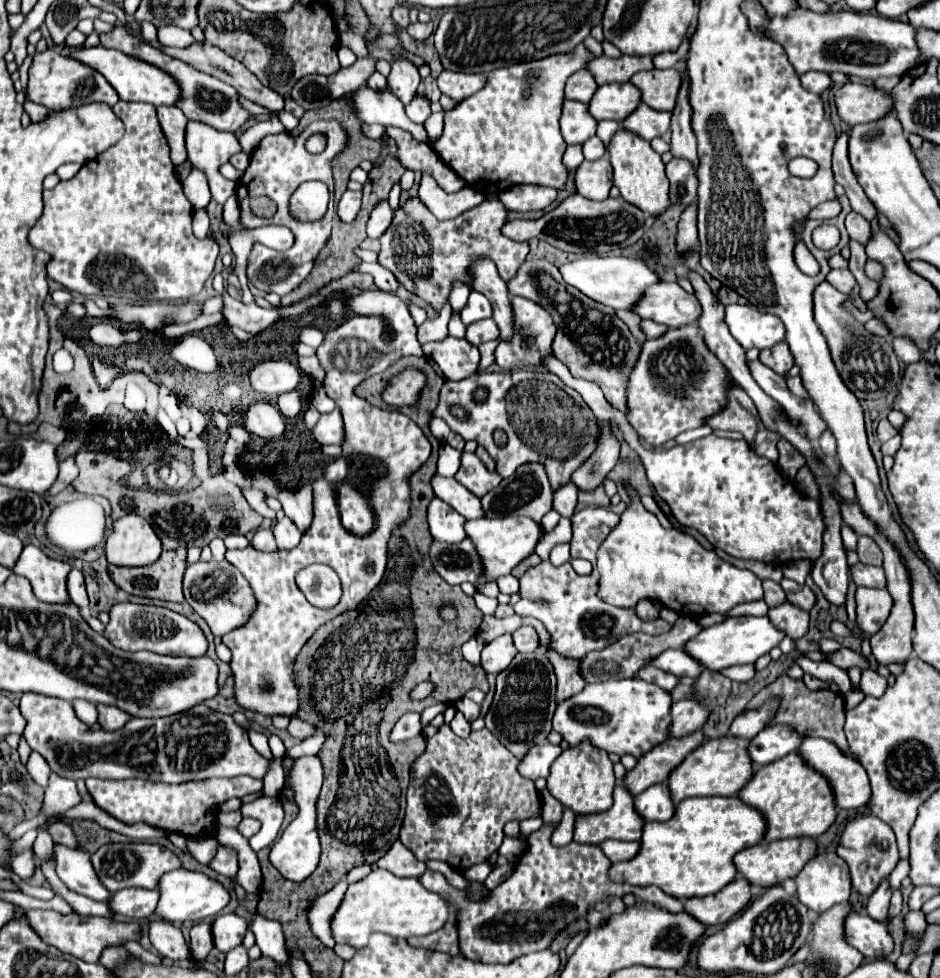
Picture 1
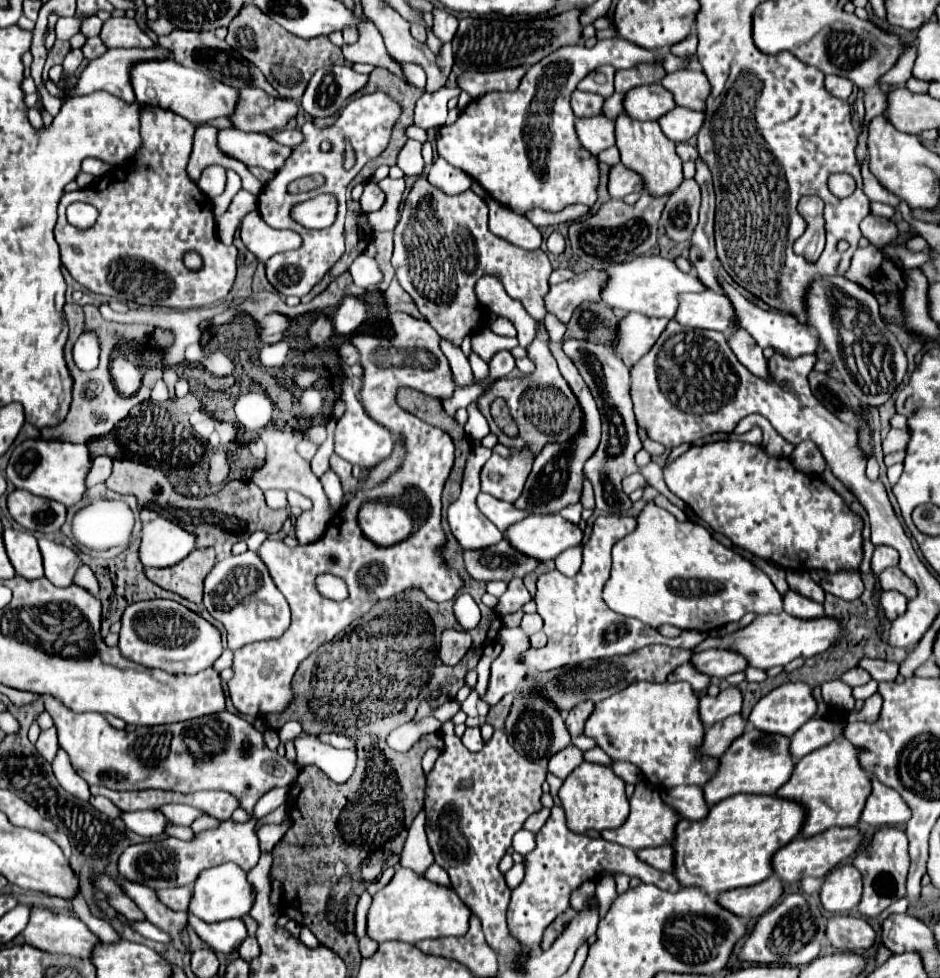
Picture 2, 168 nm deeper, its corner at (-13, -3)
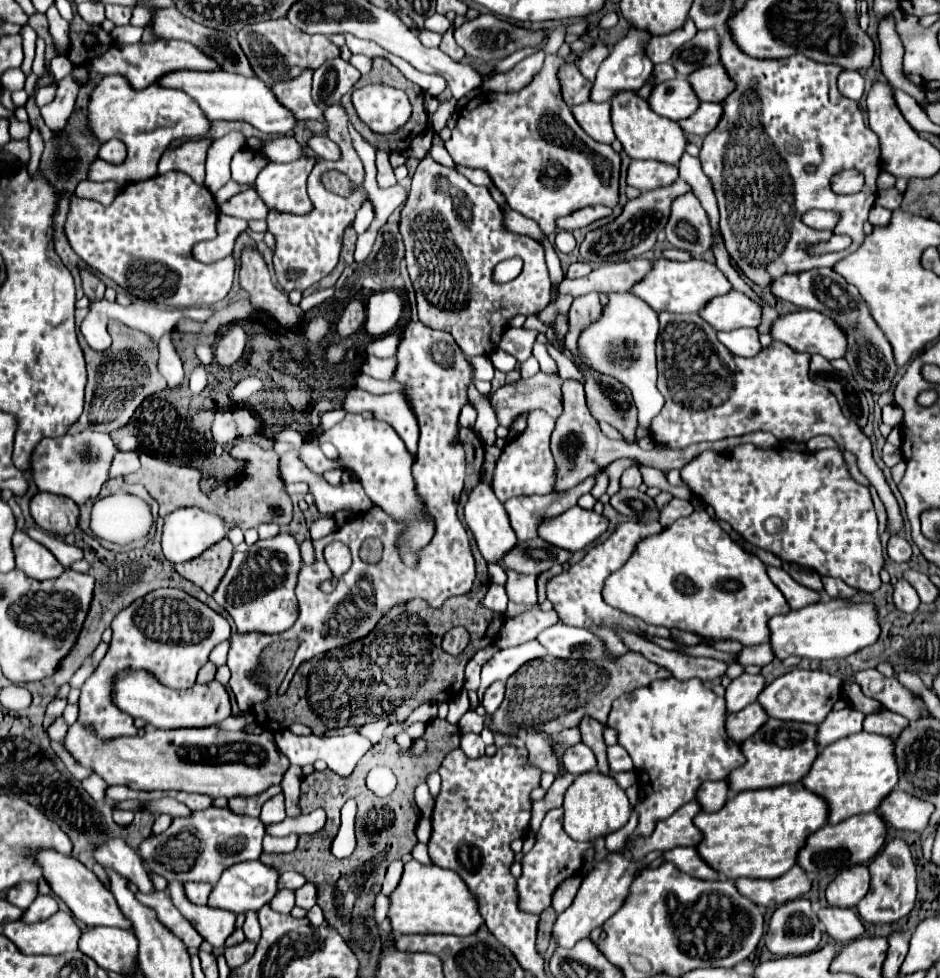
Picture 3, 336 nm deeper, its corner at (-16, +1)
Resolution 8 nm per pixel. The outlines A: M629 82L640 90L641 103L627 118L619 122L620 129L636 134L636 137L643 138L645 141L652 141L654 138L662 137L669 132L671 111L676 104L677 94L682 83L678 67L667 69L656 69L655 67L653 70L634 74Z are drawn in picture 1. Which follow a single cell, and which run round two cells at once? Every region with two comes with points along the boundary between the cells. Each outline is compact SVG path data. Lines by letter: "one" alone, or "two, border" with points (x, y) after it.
A: two, border (641, 103), (643, 102), (654, 109), (670, 112)

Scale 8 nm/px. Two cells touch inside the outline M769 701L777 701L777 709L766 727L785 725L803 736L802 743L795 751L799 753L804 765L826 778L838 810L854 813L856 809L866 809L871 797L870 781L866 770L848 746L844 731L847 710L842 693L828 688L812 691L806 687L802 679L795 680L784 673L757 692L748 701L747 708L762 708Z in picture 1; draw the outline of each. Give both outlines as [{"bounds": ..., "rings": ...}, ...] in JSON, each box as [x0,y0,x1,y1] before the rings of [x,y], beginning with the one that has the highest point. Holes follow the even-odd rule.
[{"bounds":[747,673,857,760],"rings":[[[784,673],[757,692],[748,701],[747,708],[762,708],[769,701],[777,701],[777,709],[772,715],[771,721],[767,722],[766,727],[785,725],[792,728],[792,731],[796,731],[800,736],[829,740],[829,742],[833,742],[837,746],[841,754],[844,754],[847,758],[857,760],[857,756],[850,751],[845,736],[844,726],[847,710],[845,709],[845,699],[842,693],[828,688],[812,691],[806,687],[802,679],[795,680]]]},{"bounds":[795,737,871,813],"rings":[[[803,737],[802,743],[795,751],[799,753],[804,765],[826,778],[830,789],[832,789],[838,810],[854,813],[856,809],[866,809],[871,797],[871,787],[867,772],[860,761],[847,758],[847,756],[841,754],[833,742],[814,737]]]}]

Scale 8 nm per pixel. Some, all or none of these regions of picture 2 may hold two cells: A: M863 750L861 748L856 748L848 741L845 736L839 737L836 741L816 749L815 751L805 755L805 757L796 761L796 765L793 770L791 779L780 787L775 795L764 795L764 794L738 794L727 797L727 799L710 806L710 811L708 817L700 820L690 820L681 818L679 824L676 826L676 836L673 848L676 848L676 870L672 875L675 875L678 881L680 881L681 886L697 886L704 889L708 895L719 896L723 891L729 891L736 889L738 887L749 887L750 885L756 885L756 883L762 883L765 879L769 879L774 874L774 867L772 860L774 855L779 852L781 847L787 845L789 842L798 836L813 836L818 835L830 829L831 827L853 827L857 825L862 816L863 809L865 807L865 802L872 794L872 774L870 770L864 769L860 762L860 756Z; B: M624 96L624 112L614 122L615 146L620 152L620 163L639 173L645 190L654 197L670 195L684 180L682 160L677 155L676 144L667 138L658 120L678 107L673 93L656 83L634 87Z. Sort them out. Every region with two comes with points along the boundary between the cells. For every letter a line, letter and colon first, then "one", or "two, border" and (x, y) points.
A: two, border (775, 794), (796, 800), (806, 810), (806, 817), (799, 833), (800, 835)
B: two, border (624, 112), (636, 120), (657, 121)

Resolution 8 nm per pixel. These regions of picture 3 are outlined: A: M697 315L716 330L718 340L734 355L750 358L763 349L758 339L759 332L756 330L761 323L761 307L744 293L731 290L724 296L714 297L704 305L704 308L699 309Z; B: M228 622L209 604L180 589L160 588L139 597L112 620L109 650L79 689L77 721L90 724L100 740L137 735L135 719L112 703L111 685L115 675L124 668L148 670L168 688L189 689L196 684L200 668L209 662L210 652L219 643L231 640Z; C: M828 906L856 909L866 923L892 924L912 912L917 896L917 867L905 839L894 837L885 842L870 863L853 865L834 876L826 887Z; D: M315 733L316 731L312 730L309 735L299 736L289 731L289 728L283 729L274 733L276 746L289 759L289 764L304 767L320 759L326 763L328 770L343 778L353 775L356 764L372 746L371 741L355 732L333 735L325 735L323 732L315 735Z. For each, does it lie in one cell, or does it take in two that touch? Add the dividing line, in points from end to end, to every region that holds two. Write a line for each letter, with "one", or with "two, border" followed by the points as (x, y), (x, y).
A: two, border (755, 328), (740, 327), (727, 331), (719, 330), (717, 332)
B: one
C: two, border (867, 865), (870, 883), (856, 908)
D: one

